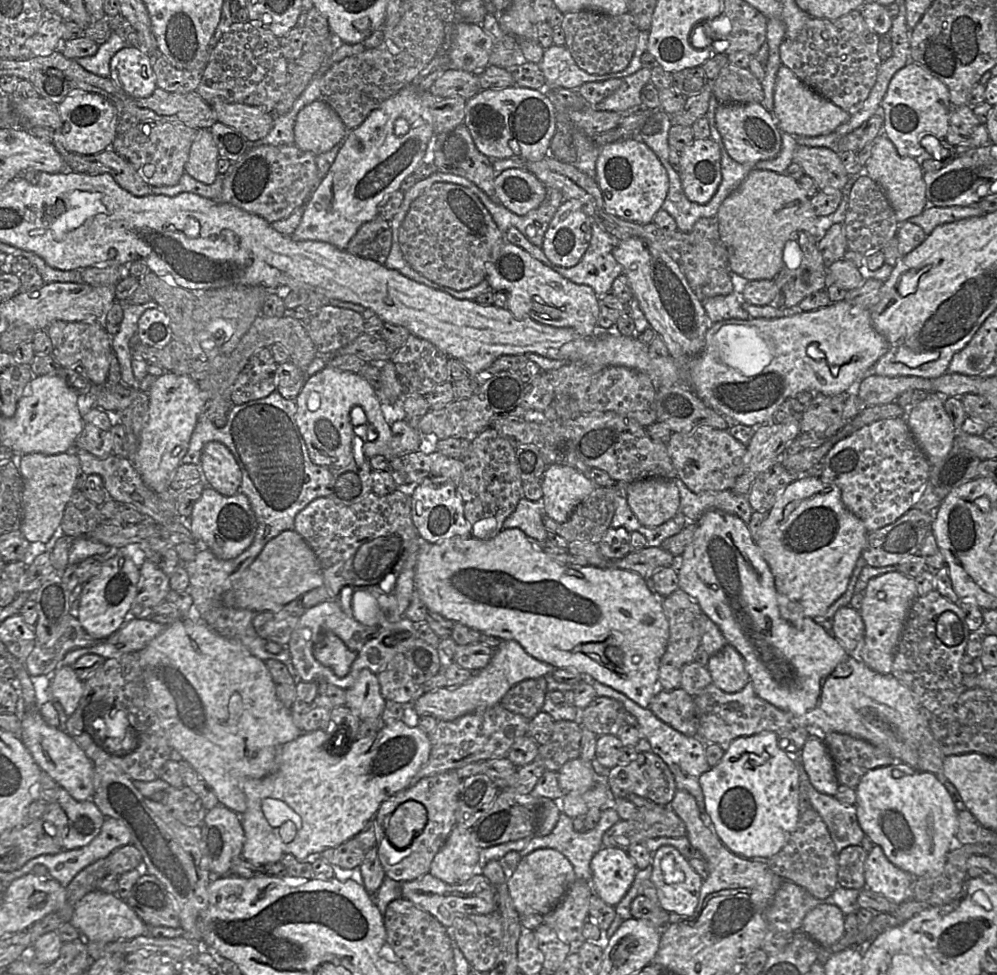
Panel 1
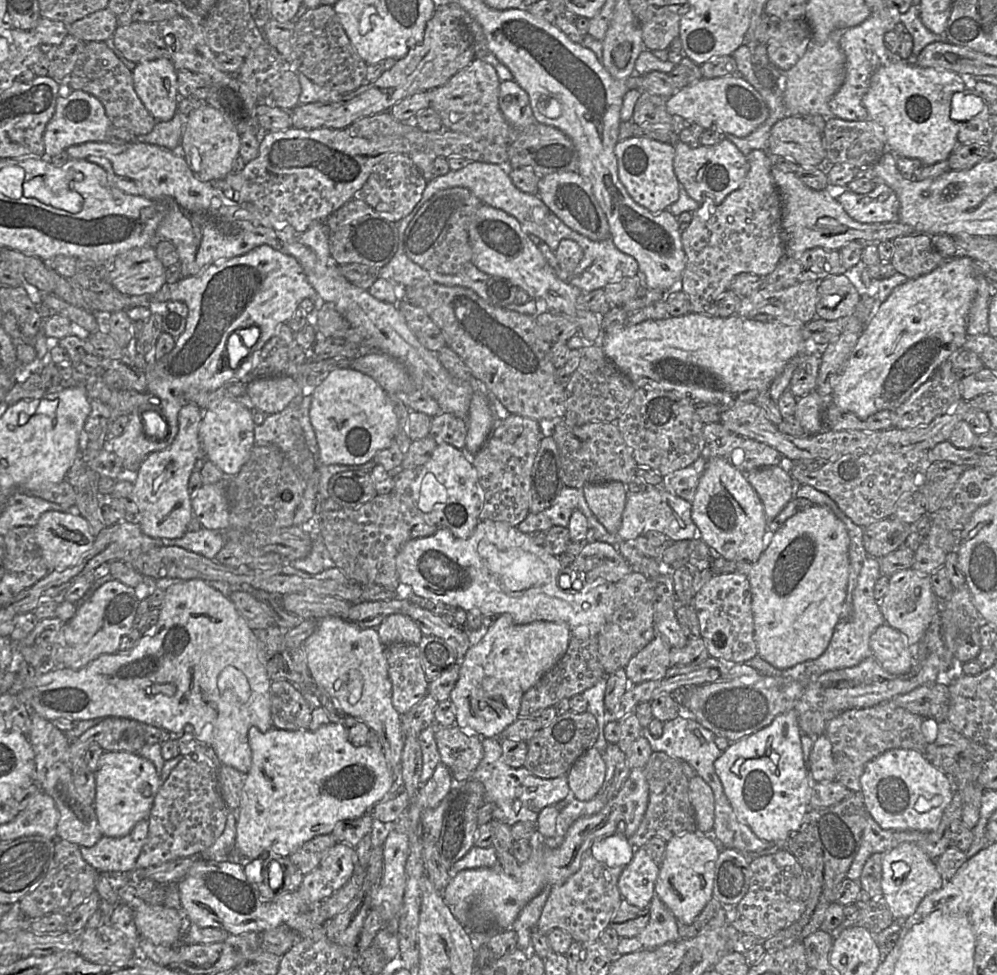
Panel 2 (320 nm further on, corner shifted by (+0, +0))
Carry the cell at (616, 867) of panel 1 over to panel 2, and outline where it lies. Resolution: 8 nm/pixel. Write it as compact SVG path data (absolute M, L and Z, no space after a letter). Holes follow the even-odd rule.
M644 847L634 848L630 862L618 879L618 889L629 904L639 909L649 908L655 894L654 886L660 867L651 859Z

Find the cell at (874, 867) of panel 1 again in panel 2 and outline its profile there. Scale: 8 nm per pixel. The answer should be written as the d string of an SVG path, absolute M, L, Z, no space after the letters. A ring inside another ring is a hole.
M903 842L883 854L881 877L882 897L885 899L896 921L902 922L914 914L921 901L929 893L940 889L944 884L935 861L920 847L910 842Z

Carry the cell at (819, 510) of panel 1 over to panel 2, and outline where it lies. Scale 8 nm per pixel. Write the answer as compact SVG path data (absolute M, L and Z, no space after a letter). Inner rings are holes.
M813 504L810 507L799 509L796 514L788 518L779 529L777 529L769 544L765 547L759 559L750 563L745 560L737 561L736 569L748 577L751 588L751 610L754 620L754 640L757 646L757 655L775 668L787 669L795 665L821 656L827 649L833 636L835 626L842 612L843 602L846 597L847 580L849 576L849 545L850 538L845 524L827 507Z

